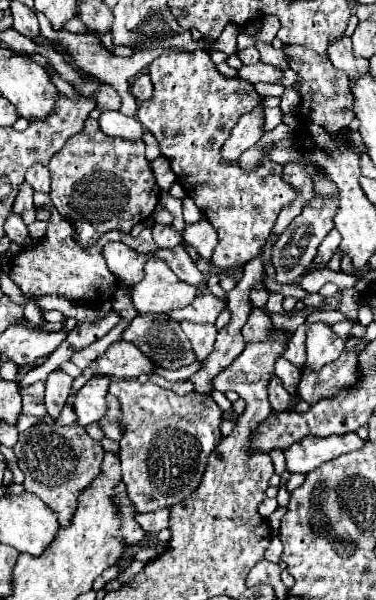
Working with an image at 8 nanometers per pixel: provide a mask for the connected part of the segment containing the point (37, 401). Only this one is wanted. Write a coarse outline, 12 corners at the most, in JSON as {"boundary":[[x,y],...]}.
{"boundary":[[37,381],[21,389],[23,413],[43,419],[45,383]]}

